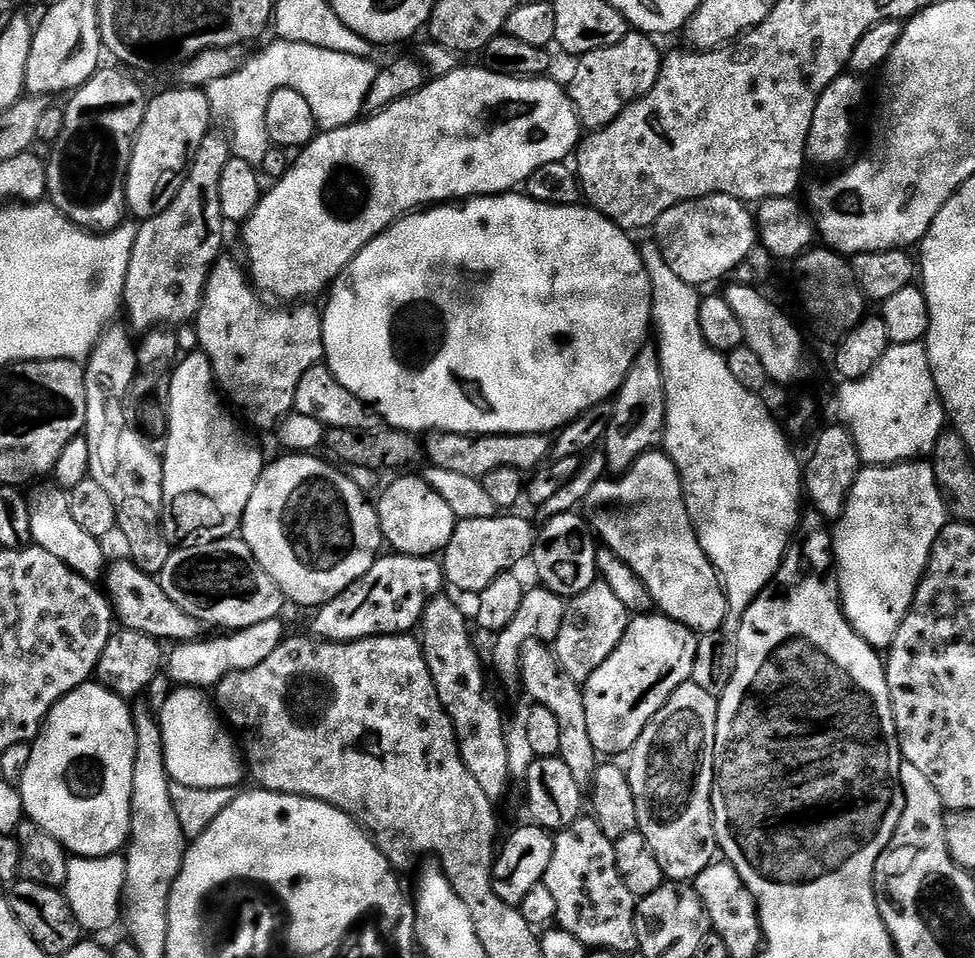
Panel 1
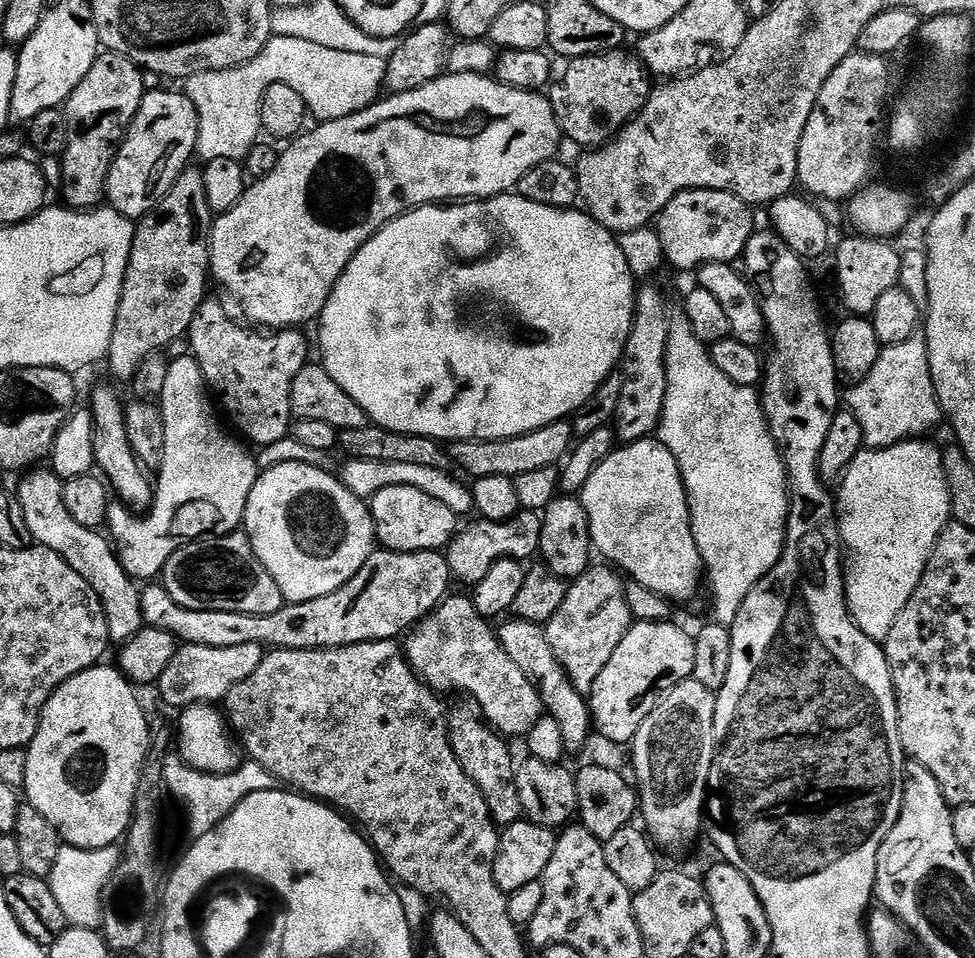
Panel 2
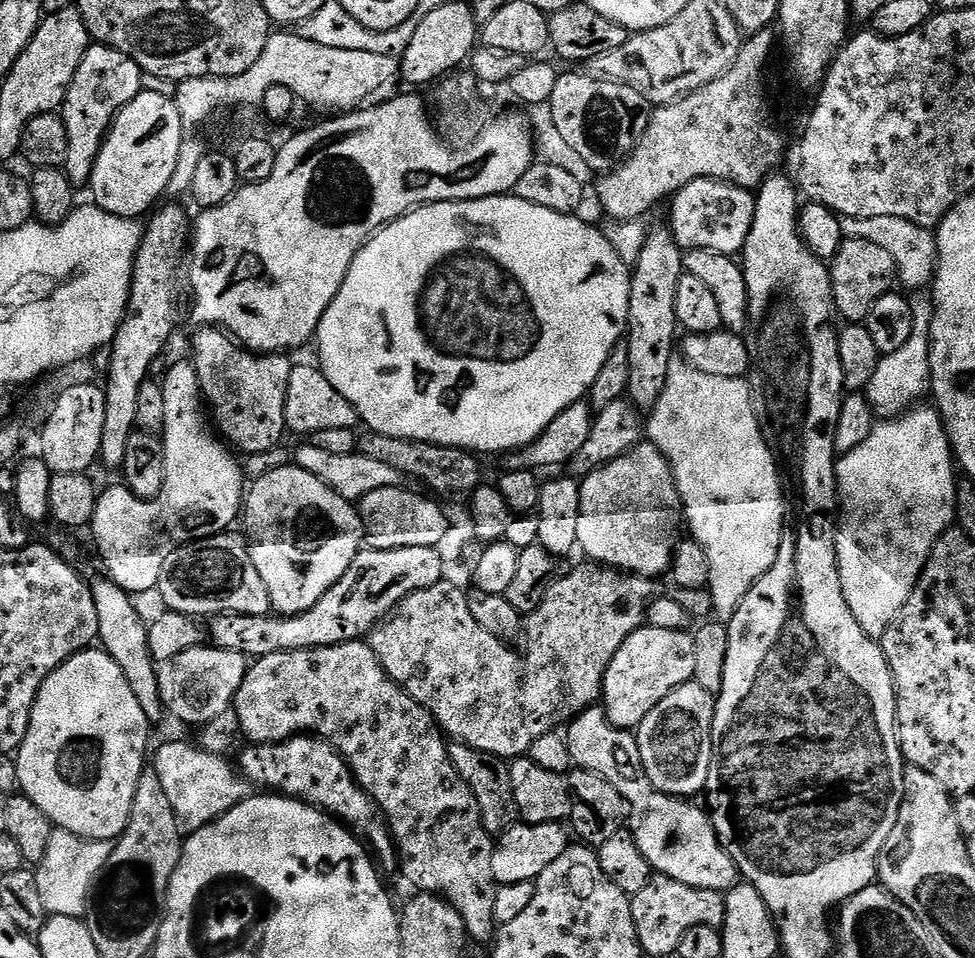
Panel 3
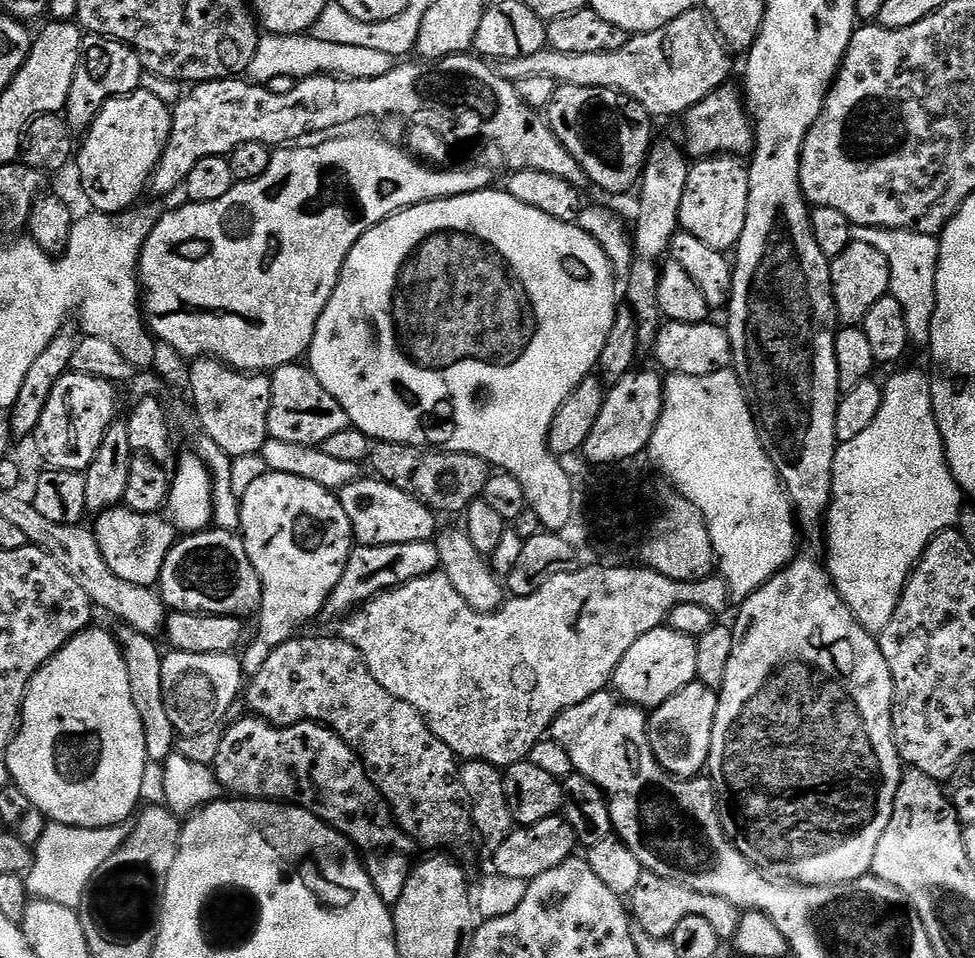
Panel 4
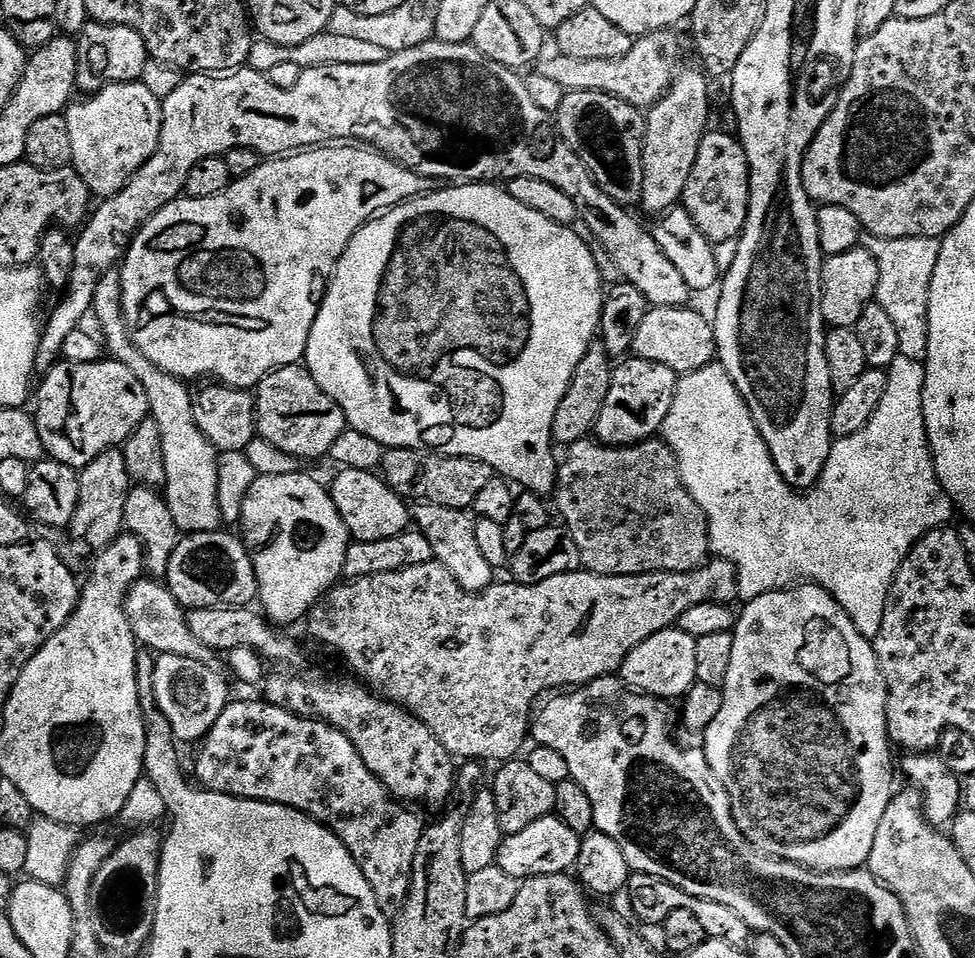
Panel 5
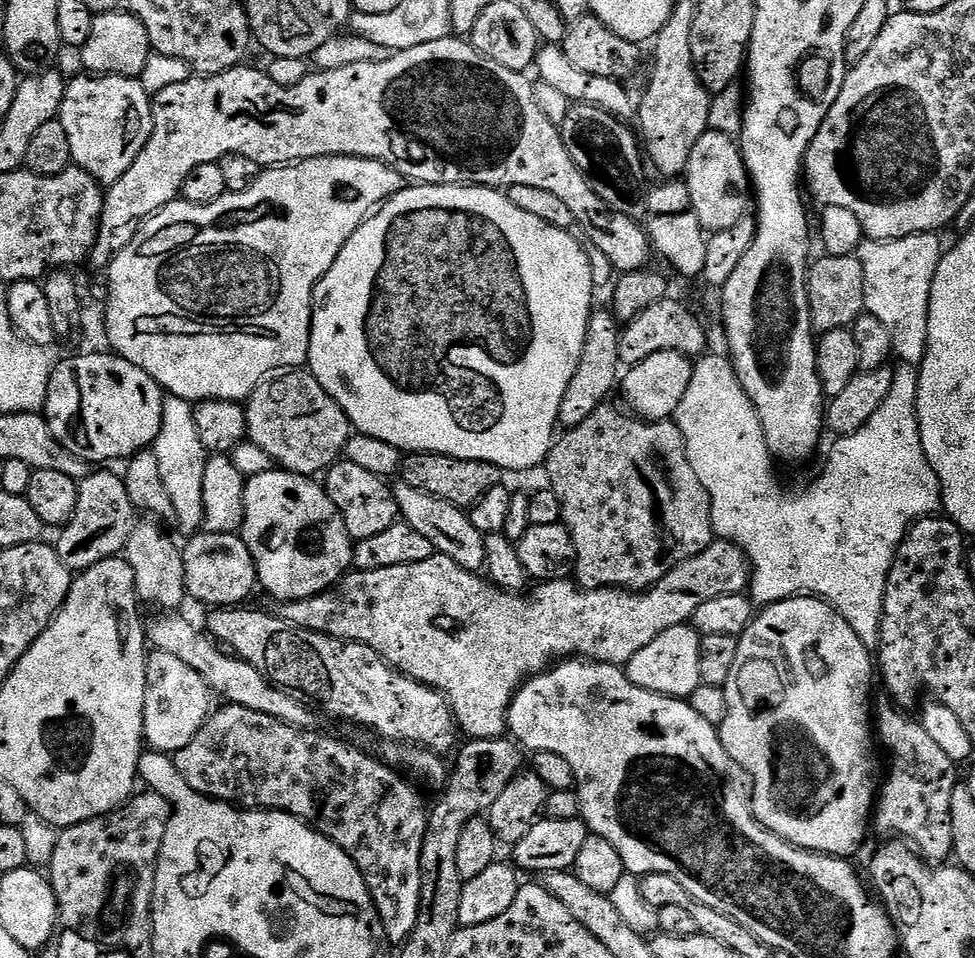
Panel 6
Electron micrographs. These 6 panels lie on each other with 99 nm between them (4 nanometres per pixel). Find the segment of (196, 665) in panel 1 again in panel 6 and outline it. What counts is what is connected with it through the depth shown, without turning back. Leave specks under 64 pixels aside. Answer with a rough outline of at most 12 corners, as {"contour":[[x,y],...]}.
{"contour":[[153,651],[144,738],[174,754],[198,734],[214,693],[182,658]]}

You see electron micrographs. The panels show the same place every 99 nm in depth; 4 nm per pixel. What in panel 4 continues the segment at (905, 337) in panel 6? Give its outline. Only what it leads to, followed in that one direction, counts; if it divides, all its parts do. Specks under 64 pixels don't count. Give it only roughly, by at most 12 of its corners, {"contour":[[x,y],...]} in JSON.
{"contour":[[853,227],[886,254],[889,293],[913,345],[927,346],[940,241],[907,228]]}

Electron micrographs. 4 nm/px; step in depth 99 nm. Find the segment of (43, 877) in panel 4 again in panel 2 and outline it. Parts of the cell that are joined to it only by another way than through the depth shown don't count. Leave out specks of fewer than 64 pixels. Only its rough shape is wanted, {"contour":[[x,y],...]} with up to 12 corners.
{"contour":[[61,845],[48,881],[71,927],[101,923],[116,846]]}

